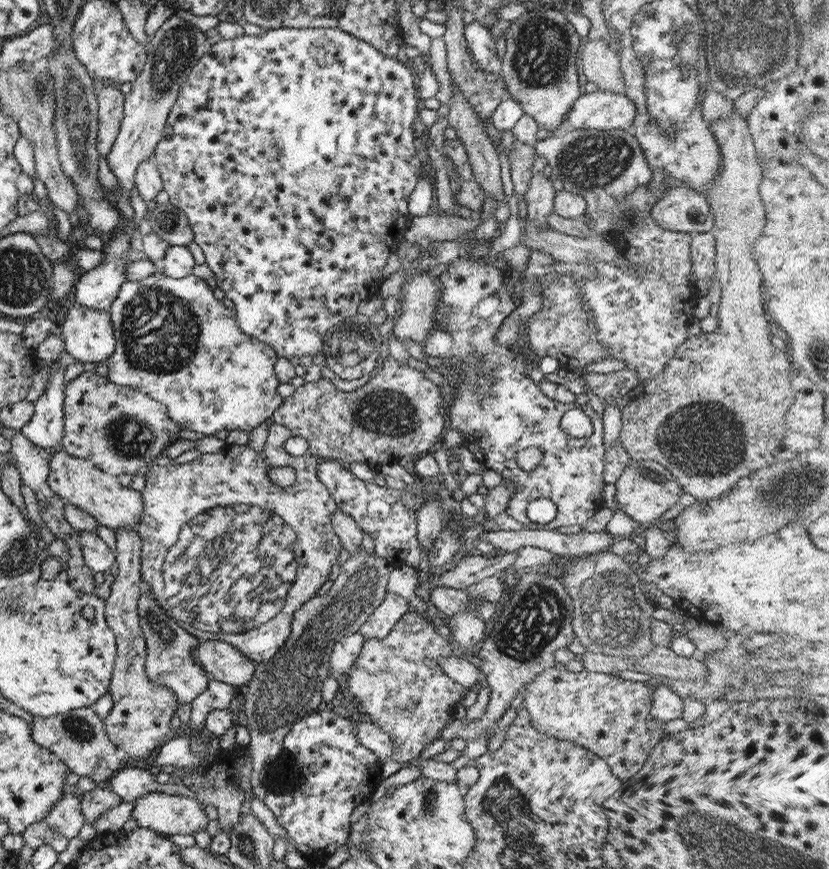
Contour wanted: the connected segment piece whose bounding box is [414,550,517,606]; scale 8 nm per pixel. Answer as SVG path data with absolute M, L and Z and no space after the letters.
M512 550L511 552L495 552L492 555L471 555L463 557L451 570L443 571L437 576L420 573L414 593L426 606L429 606L431 604L430 591L435 587L464 590L470 584L481 582L483 578L492 574L511 573L516 552L517 550Z

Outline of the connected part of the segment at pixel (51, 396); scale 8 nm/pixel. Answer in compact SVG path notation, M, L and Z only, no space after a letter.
M59 360L49 364L50 375L47 389L33 402L32 417L24 424L20 432L29 442L48 450L51 456L61 450L63 438L63 371L59 367Z

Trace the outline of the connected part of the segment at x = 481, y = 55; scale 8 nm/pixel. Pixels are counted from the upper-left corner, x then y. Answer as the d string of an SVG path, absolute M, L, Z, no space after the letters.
M467 18L464 25L464 39L477 68L487 71L487 63L495 58L495 41L489 29Z

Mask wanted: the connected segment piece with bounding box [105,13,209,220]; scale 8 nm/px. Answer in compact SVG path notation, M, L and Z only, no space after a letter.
M173 13L161 24L153 36L144 44L145 62L137 78L131 83L129 92L124 95L122 119L118 133L106 154L105 159L110 171L116 178L115 192L108 191L117 212L125 219L132 219L133 210L129 206L129 193L134 187L134 176L138 164L152 159L155 147L163 136L164 124L175 102L179 87L187 78L193 65L208 52L209 44L205 35L197 27L179 19Z

